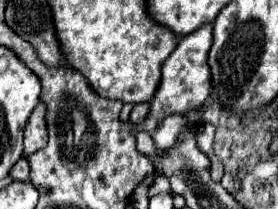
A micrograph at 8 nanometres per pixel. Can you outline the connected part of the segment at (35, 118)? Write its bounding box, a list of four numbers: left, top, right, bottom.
[24,103,48,155]

